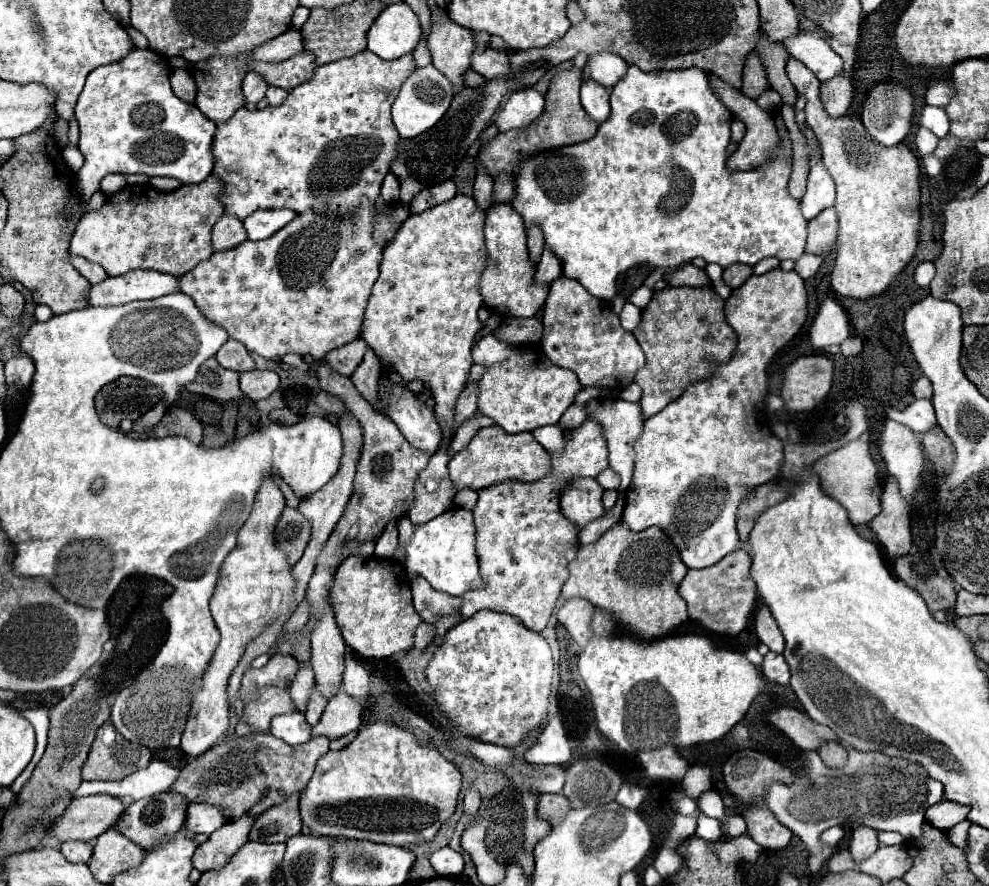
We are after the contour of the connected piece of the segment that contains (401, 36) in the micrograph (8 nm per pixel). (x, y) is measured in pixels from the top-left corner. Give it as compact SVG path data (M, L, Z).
M405 4L387 6L367 32L369 50L383 60L401 58L417 46L421 38L421 24L415 12Z

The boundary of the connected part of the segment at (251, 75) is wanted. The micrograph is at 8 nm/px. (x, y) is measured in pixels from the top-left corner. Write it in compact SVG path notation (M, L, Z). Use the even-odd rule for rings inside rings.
M247 72L245 80L243 80L243 96L247 102L251 102L251 104L261 102L265 98L267 88L269 88L269 84L257 72Z

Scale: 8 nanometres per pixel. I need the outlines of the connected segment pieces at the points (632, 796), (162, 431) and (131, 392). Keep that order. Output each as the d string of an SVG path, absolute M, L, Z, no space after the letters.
M623 784L615 800L629 810L637 810L645 798L647 798L647 788L635 786L635 784Z
M169 408L161 422L153 428L151 436L155 438L167 438L167 436L185 436L193 444L201 444L203 440L203 426L201 422L187 412L185 408Z
M117 378L99 390L95 396L95 408L103 424L119 428L121 420L129 418L135 422L161 398L163 390L145 380Z

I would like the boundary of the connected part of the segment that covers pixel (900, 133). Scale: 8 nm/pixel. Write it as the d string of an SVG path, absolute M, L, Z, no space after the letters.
M879 84L869 92L861 118L875 142L883 146L899 144L911 130L913 96L899 84Z

